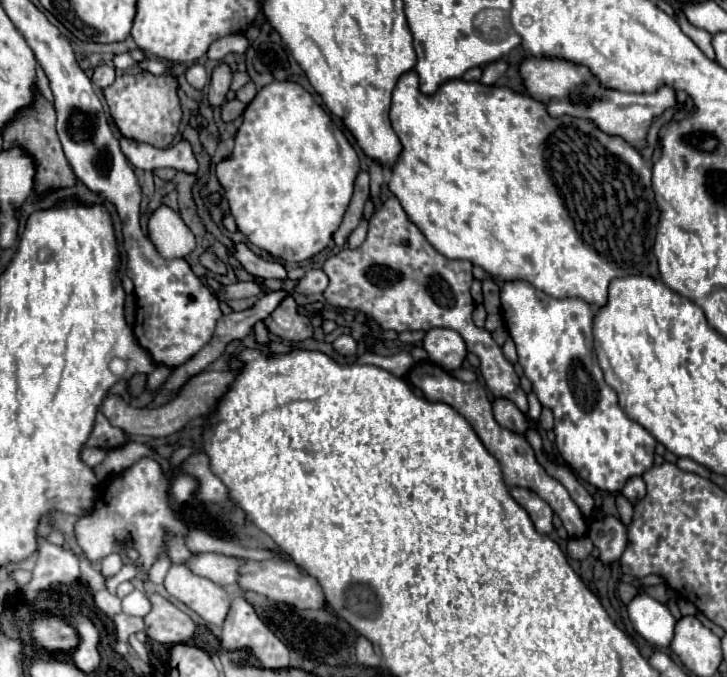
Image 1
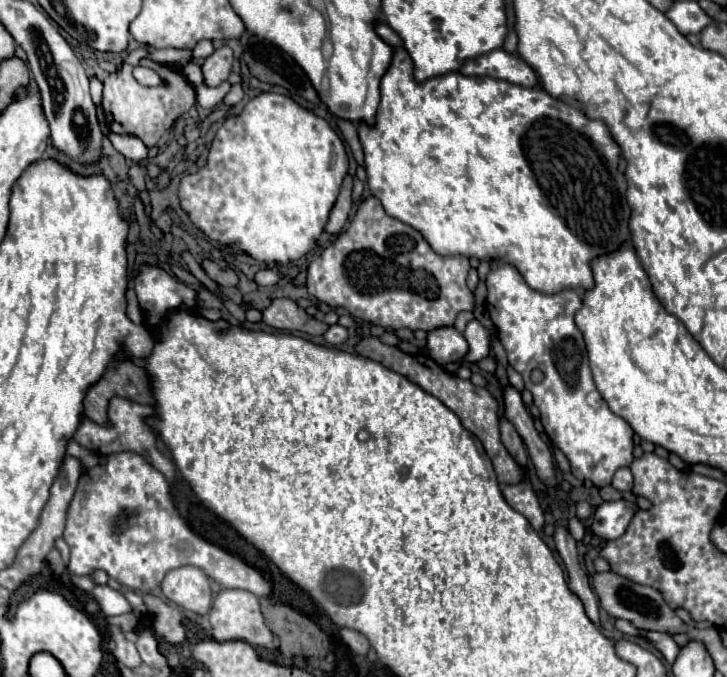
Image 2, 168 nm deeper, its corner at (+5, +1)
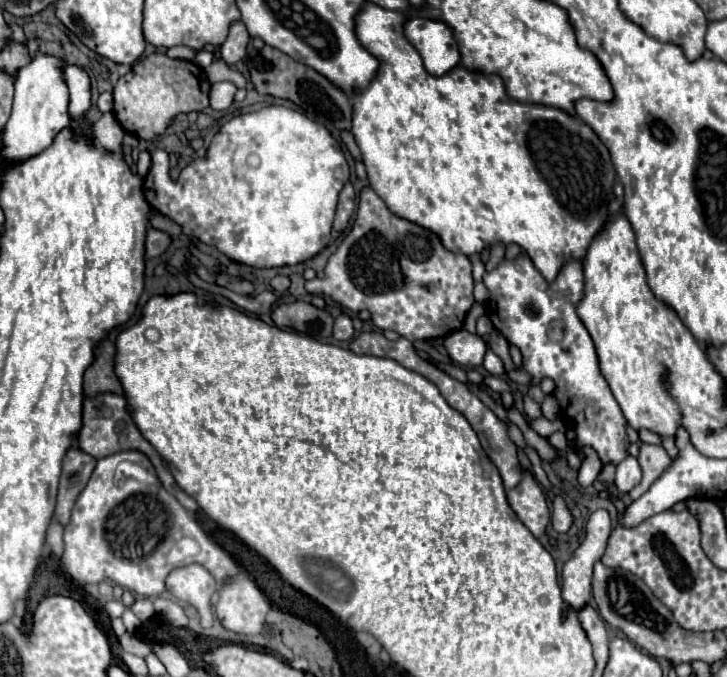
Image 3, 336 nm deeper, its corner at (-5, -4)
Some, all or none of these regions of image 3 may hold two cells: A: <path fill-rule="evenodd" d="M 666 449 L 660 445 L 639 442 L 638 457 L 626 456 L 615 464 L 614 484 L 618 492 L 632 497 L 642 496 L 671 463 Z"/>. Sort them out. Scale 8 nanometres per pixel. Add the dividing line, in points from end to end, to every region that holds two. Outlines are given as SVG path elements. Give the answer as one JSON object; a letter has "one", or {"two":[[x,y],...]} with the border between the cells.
{"A":{"two":[[637,458],[642,474],[640,480],[629,492]]}}

